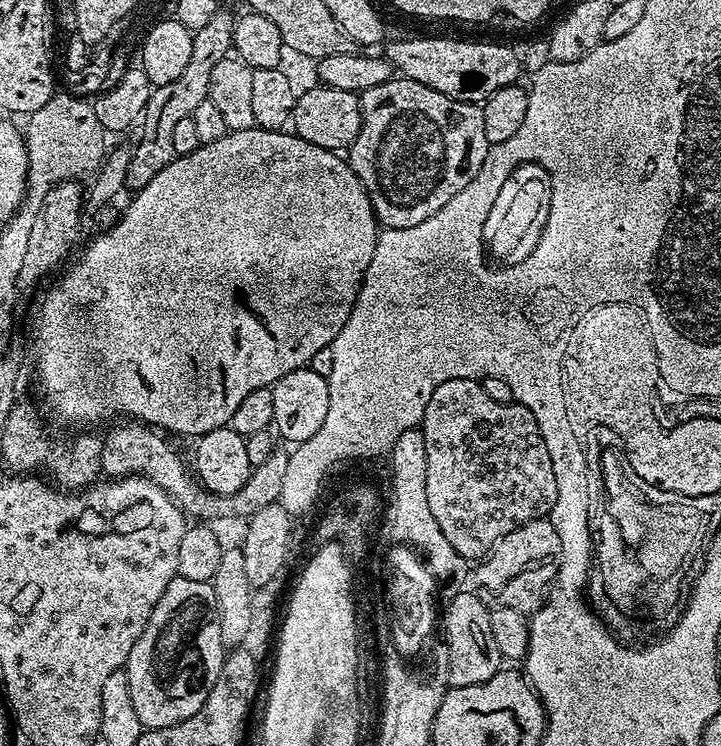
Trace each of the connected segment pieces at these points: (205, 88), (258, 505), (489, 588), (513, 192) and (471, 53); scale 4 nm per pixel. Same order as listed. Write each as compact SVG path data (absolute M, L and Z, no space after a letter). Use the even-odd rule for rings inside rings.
M221 10L202 26L202 30L192 33L192 45L190 46L190 58L186 61L186 67L182 69L182 74L174 78L174 82L166 82L166 86L155 86L152 90L152 97L146 106L142 117L142 123L139 125L140 141L134 144L132 148L132 157L130 158L130 170L128 171L127 187L132 190L139 190L158 174L170 162L176 159L174 154L174 129L177 122L192 116L194 110L203 100L208 98L210 90L210 70L218 66L229 55L232 48L232 25L234 23L233 13L227 10Z
M120 422L117 424L120 424L117 428L109 427L107 429L107 431L109 430L108 436L105 435L103 437L104 445L102 446L102 454L100 455L101 473L108 478L119 478L122 476L145 476L146 478L150 478L158 486L162 486L162 490L166 490L166 494L170 494L173 500L180 505L185 517L191 518L193 521L216 522L212 520L240 520L239 522L244 522L247 521L249 516L258 514L258 510L262 510L262 506L270 506L279 501L280 495L282 494L282 482L286 475L286 462L288 461L289 453L287 447L276 447L270 454L270 459L262 462L262 466L253 468L252 477L246 482L246 486L242 486L242 490L234 490L234 494L223 496L222 494L214 494L196 479L189 465L188 468L184 465L179 454L163 440L165 437L157 429L139 422Z
M534 519L515 528L491 549L488 555L469 569L463 591L474 593L484 604L493 608L518 610L530 616L547 600L552 581L560 569L556 539L560 535L551 519Z
M516 160L516 164L508 168L508 176L500 180L500 188L496 188L496 196L492 196L492 204L488 204L484 220L480 220L480 236L476 236L476 244L480 244L480 264L484 264L488 272L524 268L524 264L536 256L536 248L540 248L540 240L544 240L544 232L548 232L548 224L552 224L552 211L544 206L548 200L556 200L556 184L550 184L551 180L552 172L548 172L544 160ZM535 200L540 208L524 208Z
M420 36L417 40L396 40L386 51L386 58L393 69L401 77L422 82L422 86L430 86L430 90L438 90L455 100L483 105L485 100L494 94L494 90L502 90L502 86L517 83L522 76L521 57L517 49L507 48L504 44L483 44L480 40L447 40L444 36Z

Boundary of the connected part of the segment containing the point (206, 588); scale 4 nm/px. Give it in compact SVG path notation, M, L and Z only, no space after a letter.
M179 574L162 590L142 638L134 642L126 665L130 699L145 729L174 726L202 710L202 702L214 690L226 649L222 642L222 622L218 618L218 598L207 580L194 582Z

